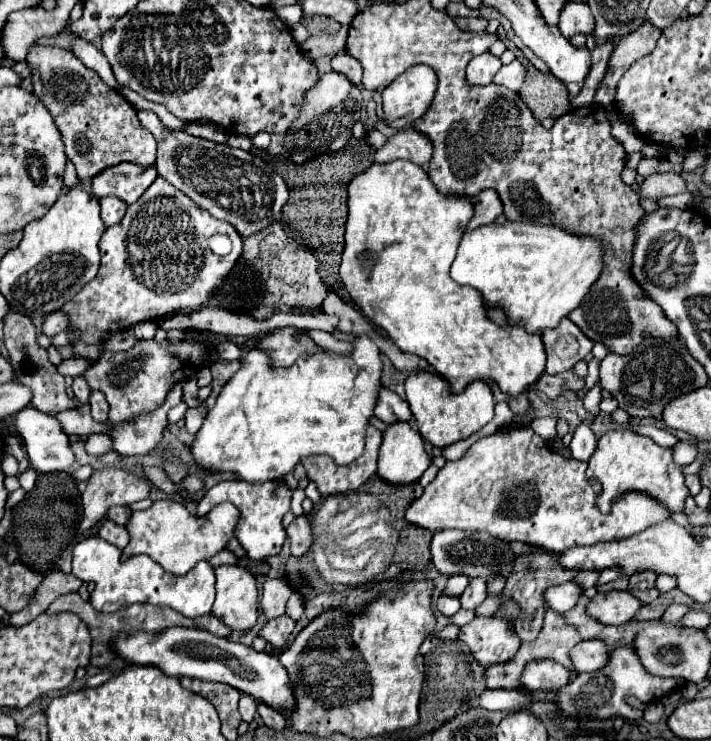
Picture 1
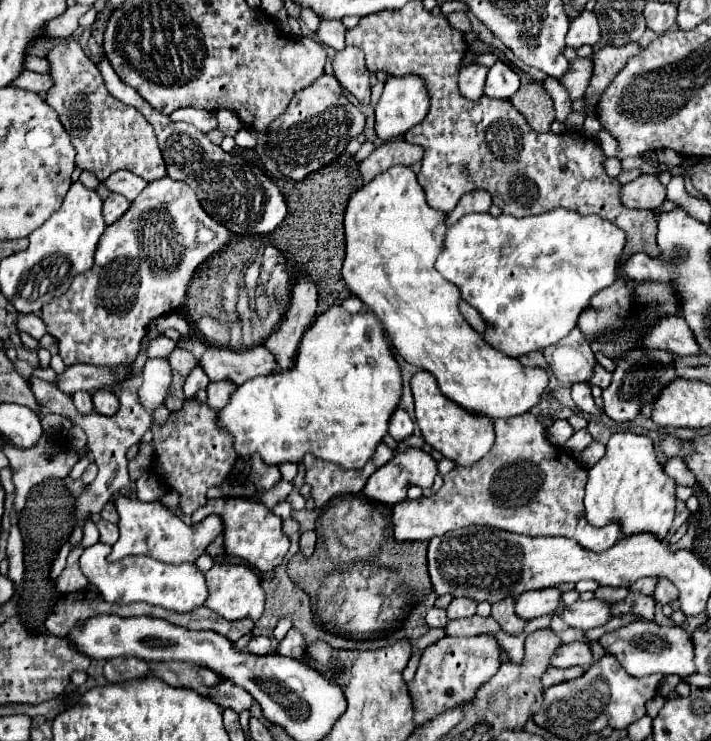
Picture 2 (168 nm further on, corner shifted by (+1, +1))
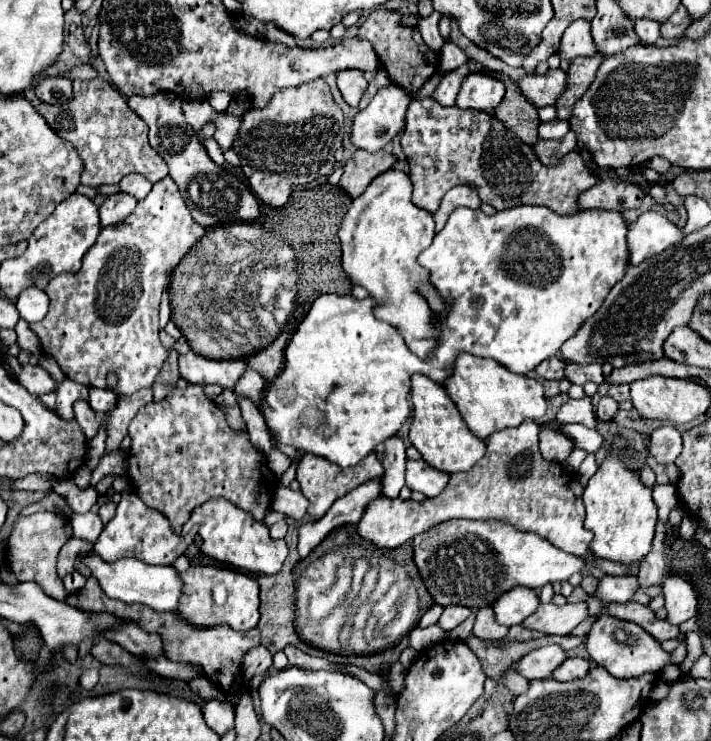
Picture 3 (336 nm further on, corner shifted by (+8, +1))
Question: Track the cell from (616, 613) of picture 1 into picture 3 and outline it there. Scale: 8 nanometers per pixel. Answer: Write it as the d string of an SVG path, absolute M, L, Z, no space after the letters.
M541 603L541 607L521 623L521 627L545 635L569 635L583 619L587 619L587 615L585 603L565 603L561 607Z

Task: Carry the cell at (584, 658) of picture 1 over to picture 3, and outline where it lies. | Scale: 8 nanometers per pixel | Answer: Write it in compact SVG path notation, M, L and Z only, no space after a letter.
M545 645L519 659L515 671L529 681L547 679L563 661L565 661L565 651L559 645Z

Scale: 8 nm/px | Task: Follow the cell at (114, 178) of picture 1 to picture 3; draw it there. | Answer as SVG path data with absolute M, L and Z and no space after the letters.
M135 173L123 177L119 185L121 185L121 191L125 191L125 193L137 197L137 199L145 199L145 195L147 195L147 193L151 191L151 187L153 187L143 175L135 175Z

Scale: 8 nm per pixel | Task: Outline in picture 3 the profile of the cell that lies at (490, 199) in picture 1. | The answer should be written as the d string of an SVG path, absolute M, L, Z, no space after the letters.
M457 185L453 189L449 189L445 193L445 197L441 199L441 205L439 209L433 213L433 219L435 219L435 225L437 225L437 231L443 229L447 217L451 215L453 209L457 207L469 207L469 209L477 209L481 205L481 199L477 195L477 191L469 185Z

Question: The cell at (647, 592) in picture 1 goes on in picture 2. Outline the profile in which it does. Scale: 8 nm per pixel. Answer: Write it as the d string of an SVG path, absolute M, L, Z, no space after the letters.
M630 591L626 599L612 605L612 615L634 613L634 615L642 615L646 621L652 621L654 619L654 607L656 607L656 601L652 595L644 595L640 591Z

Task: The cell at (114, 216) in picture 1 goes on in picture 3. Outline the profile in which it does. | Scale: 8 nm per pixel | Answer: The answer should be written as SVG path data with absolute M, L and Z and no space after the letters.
M117 193L111 195L103 201L103 205L99 207L99 215L101 215L101 225L109 227L109 225L117 225L121 223L127 215L133 213L133 209L137 207L137 199L129 193Z

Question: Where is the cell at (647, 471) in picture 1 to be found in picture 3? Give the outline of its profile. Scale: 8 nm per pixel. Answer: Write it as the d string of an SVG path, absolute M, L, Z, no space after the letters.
M617 437L613 443L611 455L603 461L603 465L587 483L583 491L583 503L587 509L585 527L593 531L593 541L589 543L589 551L595 557L617 561L631 567L651 551L651 541L653 541L655 521L657 521L657 507L653 503L651 489L647 489L639 481L639 475L635 471L623 465L619 457L619 453L625 451L623 445L625 445L623 439Z

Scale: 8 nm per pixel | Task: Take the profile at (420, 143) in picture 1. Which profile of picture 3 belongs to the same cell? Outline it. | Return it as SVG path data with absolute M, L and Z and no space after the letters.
M355 151L351 155L351 159L345 163L343 167L343 177L341 181L337 183L337 187L349 195L351 199L359 197L367 185L377 177L381 175L383 171L391 169L393 163L397 159L385 151L379 151L379 153L367 153L367 151Z

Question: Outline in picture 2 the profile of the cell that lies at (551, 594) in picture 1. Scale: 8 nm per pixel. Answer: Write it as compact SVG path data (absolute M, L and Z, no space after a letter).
M556 587L526 591L516 599L516 613L528 621L534 617L552 615L560 603L562 603L562 591Z

